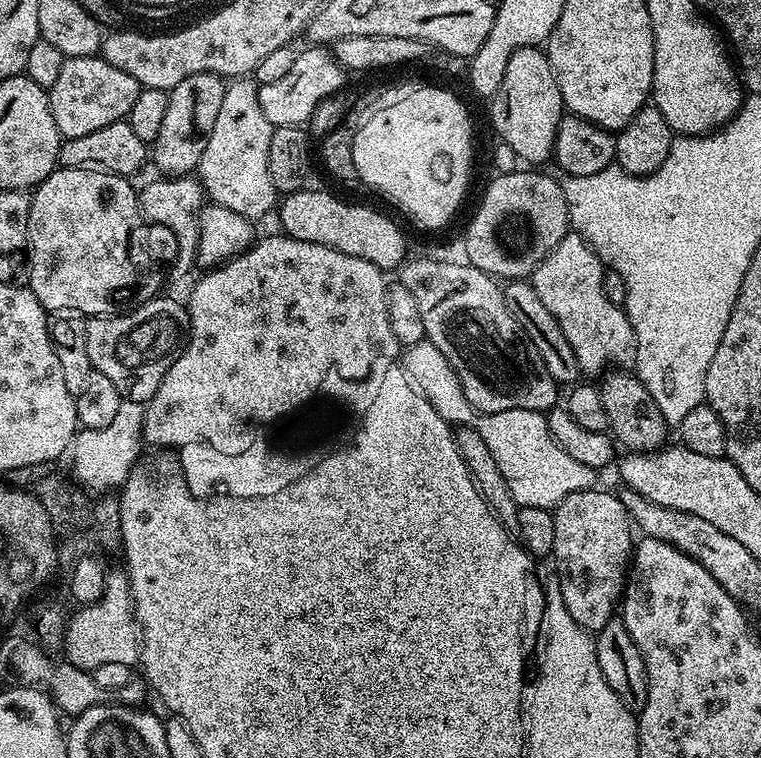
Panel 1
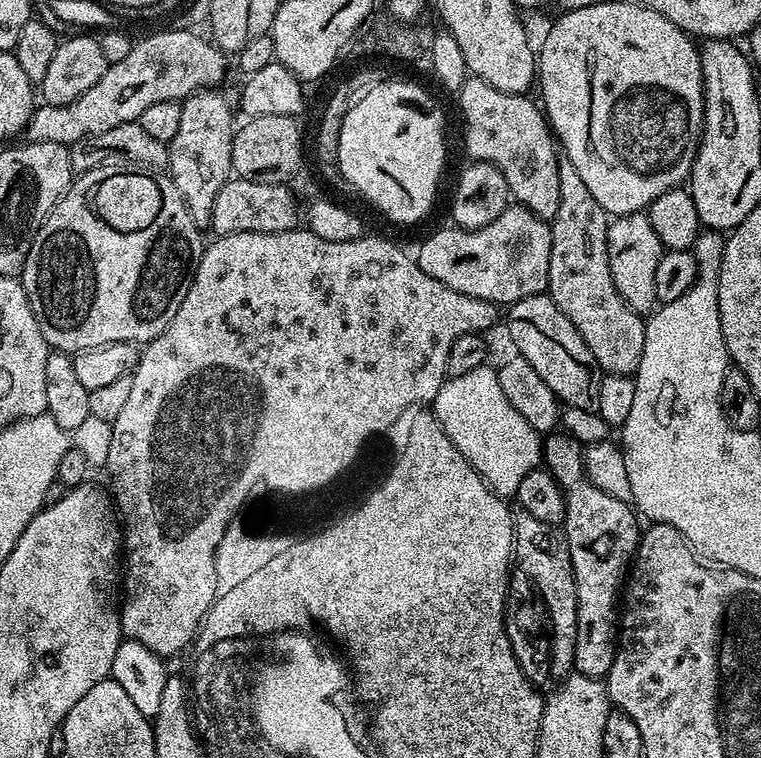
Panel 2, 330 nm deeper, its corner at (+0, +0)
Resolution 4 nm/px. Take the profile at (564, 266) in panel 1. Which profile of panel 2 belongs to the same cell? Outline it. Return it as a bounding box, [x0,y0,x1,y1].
[608,212,662,314]

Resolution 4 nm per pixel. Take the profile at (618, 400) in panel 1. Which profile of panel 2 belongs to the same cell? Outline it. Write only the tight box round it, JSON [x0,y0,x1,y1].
[547,158,646,377]

